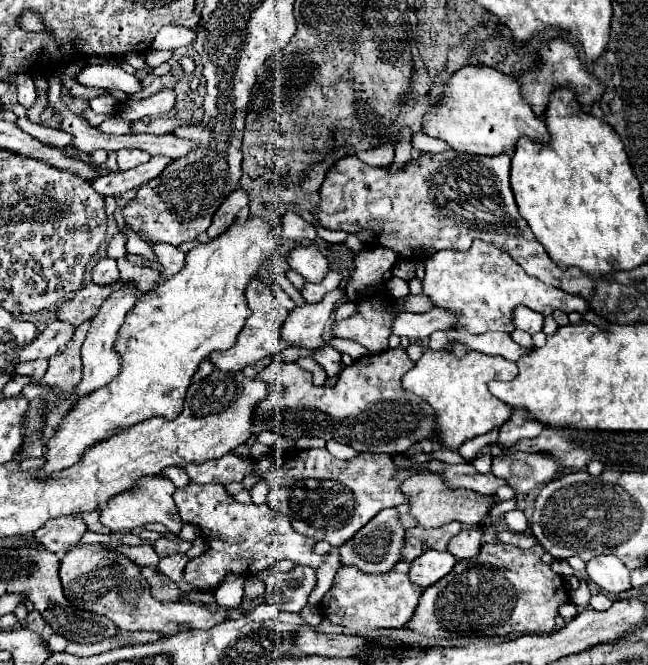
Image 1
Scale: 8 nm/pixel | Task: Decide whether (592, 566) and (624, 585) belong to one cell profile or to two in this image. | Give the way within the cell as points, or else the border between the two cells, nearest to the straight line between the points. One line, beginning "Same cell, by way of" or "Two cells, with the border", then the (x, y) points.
Same cell, by way of (611, 572)

